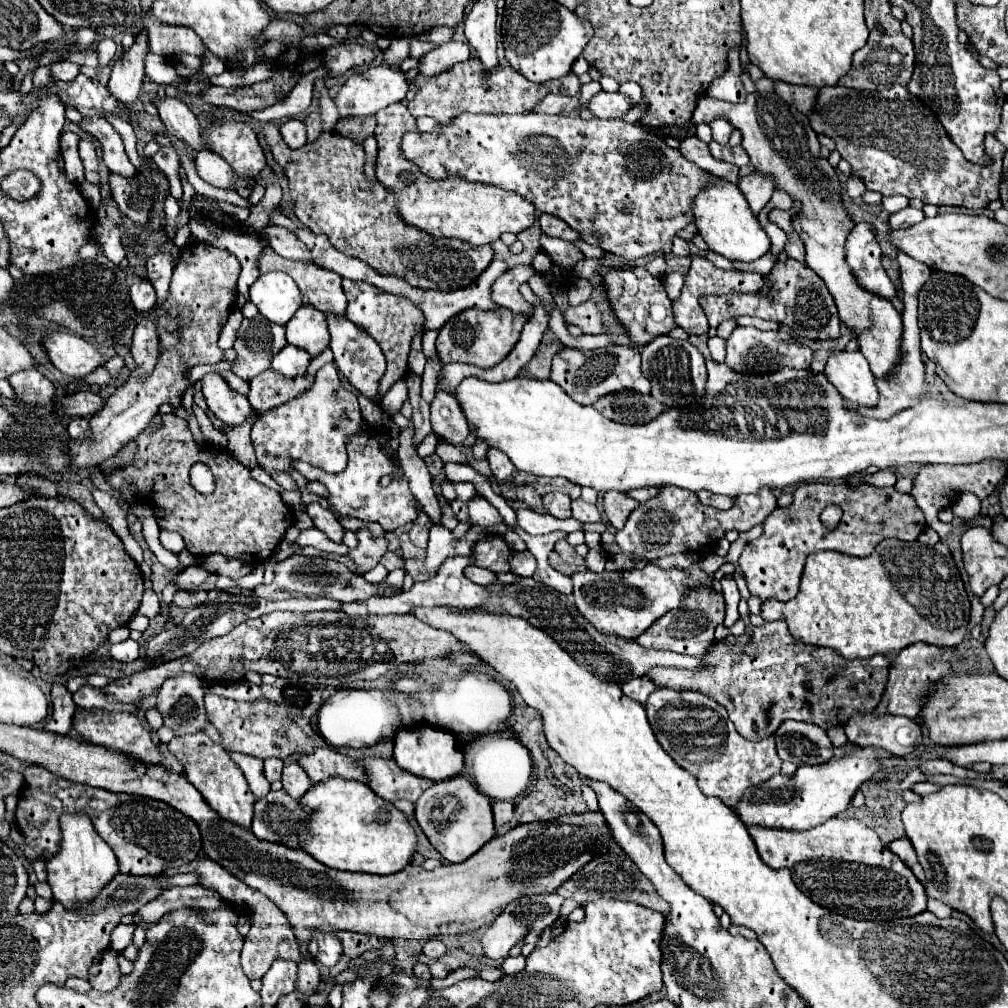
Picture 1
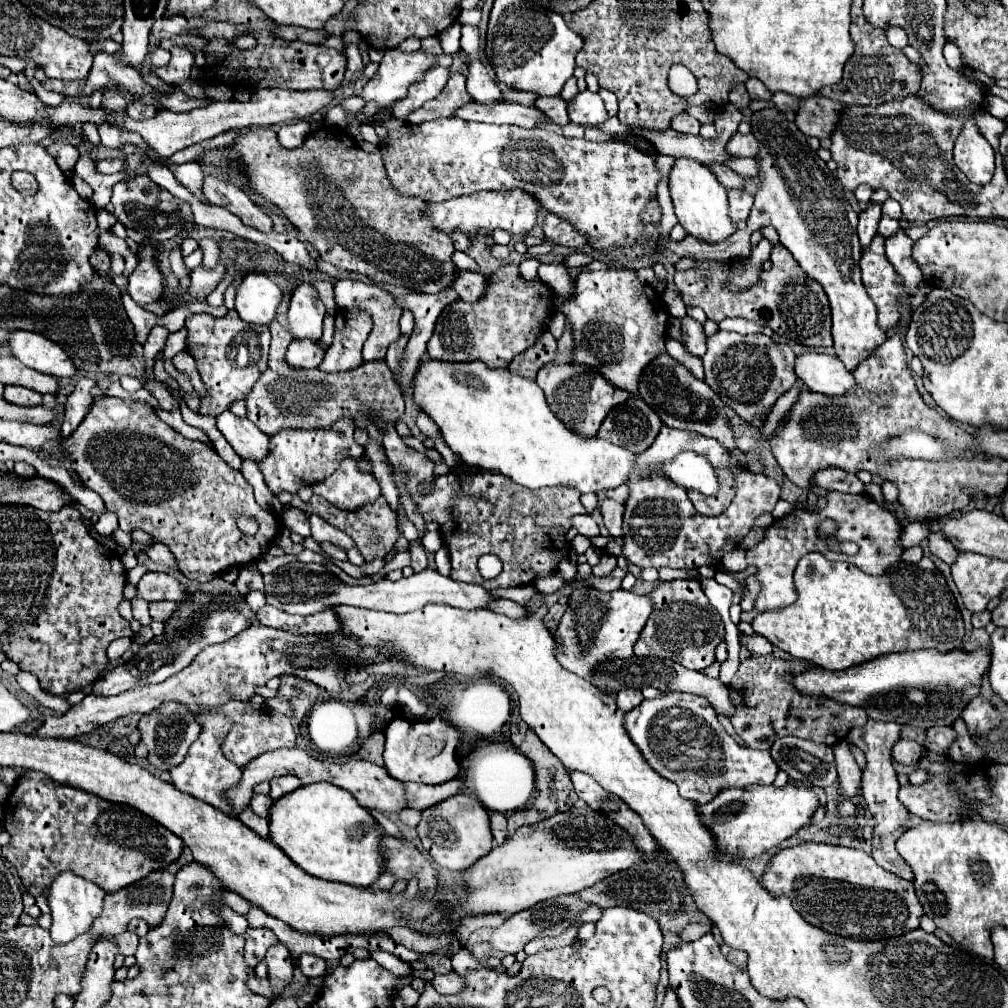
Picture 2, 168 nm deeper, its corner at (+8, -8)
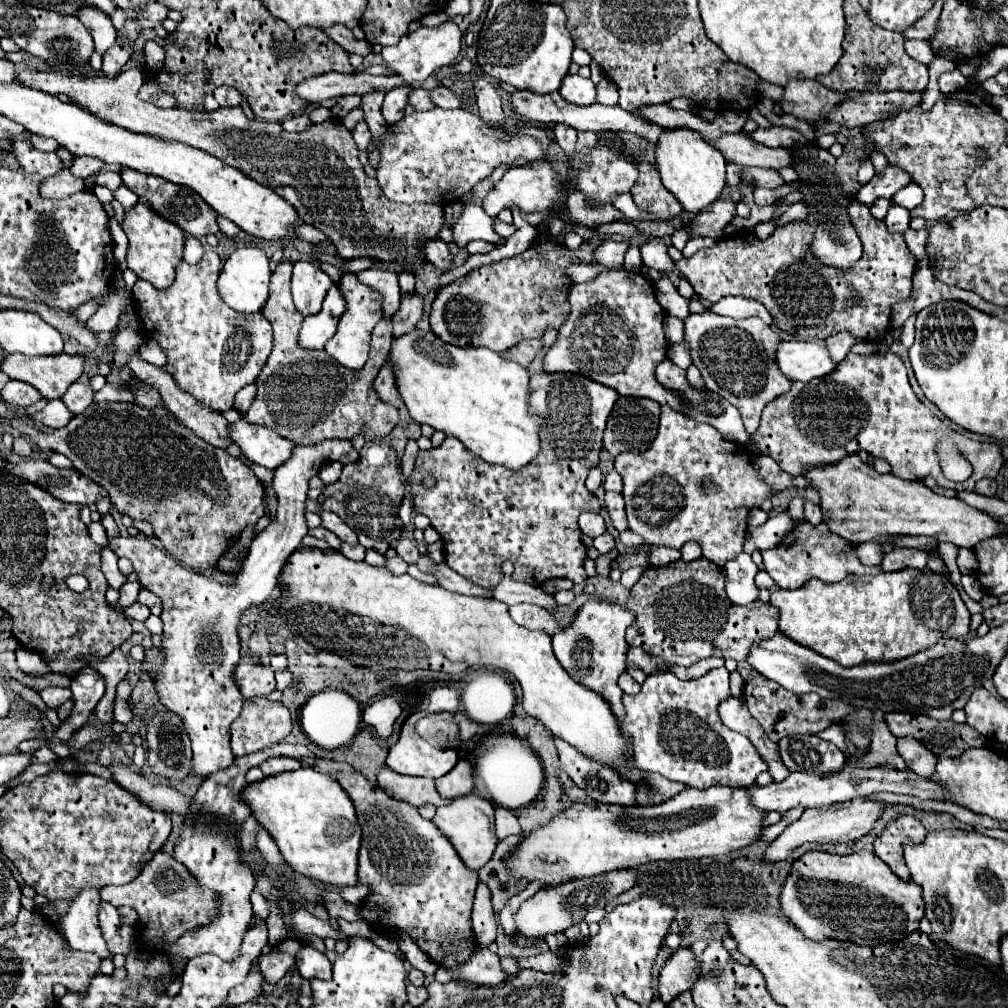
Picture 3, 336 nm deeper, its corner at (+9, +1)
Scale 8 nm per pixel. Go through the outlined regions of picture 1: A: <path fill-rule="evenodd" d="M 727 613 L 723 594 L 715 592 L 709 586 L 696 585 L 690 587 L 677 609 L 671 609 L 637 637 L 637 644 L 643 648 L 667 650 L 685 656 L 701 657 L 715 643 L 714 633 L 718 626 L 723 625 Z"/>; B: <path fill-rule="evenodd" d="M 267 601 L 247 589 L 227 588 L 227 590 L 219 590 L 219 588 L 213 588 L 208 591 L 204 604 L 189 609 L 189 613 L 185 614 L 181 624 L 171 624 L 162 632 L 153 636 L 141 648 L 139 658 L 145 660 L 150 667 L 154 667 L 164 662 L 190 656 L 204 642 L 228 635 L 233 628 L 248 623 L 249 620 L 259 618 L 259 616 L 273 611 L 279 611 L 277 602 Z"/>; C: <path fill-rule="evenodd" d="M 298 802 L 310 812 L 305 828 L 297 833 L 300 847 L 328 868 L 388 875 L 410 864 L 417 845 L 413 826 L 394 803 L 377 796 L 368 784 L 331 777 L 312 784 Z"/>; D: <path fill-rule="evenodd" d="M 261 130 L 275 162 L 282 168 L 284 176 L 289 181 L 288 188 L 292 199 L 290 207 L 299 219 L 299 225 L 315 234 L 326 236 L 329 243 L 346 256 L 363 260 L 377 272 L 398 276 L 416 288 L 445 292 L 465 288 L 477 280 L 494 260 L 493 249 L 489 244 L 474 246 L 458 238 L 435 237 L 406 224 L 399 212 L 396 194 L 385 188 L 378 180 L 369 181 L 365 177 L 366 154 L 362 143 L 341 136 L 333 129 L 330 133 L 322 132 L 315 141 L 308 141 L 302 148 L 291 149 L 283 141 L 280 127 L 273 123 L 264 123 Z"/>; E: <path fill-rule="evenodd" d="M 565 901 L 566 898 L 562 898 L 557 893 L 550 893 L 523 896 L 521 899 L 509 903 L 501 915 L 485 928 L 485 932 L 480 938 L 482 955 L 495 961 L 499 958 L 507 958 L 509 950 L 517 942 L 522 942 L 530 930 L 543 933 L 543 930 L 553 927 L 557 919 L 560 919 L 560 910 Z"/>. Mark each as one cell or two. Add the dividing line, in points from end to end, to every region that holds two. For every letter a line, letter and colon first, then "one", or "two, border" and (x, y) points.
A: one
B: one
C: one
D: one
E: one

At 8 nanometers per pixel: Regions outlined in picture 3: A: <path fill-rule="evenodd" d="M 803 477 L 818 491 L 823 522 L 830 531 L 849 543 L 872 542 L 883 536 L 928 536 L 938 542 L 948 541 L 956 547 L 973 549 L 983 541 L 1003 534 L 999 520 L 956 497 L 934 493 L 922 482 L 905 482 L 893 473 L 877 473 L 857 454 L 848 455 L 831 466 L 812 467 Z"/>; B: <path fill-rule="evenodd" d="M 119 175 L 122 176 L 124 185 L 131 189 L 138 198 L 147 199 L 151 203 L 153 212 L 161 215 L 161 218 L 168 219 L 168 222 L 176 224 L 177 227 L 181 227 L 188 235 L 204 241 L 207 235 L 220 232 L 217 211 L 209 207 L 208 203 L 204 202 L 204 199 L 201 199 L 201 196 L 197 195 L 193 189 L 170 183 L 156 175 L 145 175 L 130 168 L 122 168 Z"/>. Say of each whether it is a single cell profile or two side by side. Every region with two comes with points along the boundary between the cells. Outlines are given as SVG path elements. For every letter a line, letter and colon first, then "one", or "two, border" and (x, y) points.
A: one
B: one

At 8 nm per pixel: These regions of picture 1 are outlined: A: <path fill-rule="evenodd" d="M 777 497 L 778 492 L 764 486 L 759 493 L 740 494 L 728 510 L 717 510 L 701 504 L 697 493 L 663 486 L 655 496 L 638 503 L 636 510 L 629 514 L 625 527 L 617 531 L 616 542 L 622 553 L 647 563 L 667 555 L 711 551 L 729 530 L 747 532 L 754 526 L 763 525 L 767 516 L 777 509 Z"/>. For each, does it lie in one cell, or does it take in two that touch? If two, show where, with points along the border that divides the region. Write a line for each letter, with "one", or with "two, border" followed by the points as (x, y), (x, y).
A: one

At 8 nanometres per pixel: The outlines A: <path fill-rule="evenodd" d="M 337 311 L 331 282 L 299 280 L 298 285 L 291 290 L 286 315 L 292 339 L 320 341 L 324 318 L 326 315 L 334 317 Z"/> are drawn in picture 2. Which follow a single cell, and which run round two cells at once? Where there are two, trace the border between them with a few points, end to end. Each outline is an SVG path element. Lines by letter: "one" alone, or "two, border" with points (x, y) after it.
A: two, border (309, 283), (316, 289), (326, 314)

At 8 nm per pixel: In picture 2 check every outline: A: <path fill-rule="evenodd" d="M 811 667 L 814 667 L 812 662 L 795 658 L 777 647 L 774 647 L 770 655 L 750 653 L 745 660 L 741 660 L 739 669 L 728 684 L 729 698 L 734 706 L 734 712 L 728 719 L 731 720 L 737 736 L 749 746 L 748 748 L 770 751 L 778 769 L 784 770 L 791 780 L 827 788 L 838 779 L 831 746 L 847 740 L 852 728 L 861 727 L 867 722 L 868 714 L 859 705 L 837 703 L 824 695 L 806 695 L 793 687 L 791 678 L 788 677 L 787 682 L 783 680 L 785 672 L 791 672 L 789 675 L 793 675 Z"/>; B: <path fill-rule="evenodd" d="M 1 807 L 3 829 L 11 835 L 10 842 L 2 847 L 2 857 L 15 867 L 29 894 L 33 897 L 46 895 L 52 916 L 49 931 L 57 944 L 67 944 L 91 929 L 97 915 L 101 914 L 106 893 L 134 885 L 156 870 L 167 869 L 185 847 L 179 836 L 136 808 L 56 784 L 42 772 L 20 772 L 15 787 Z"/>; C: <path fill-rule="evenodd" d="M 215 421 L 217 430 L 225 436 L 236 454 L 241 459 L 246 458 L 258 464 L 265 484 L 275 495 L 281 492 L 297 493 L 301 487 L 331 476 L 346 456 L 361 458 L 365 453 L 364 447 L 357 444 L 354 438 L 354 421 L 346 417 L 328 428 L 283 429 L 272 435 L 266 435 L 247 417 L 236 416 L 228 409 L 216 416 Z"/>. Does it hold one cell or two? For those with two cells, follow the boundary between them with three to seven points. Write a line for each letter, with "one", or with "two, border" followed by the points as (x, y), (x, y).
A: two, border (830, 747), (825, 743), (795, 735), (783, 735), (770, 747), (770, 750)
B: two, border (106, 892), (89, 879), (70, 870), (64, 870), (50, 882), (46, 894)
C: two, border (268, 435), (268, 451), (261, 459), (255, 462)

